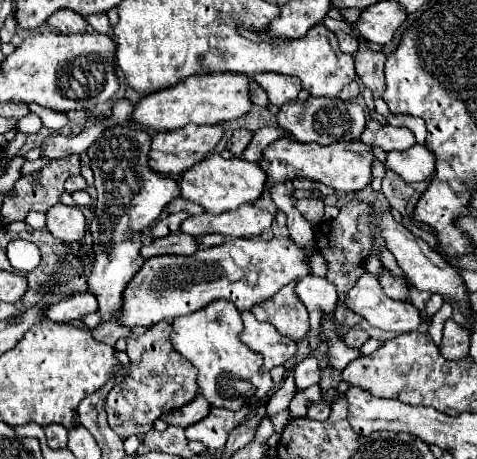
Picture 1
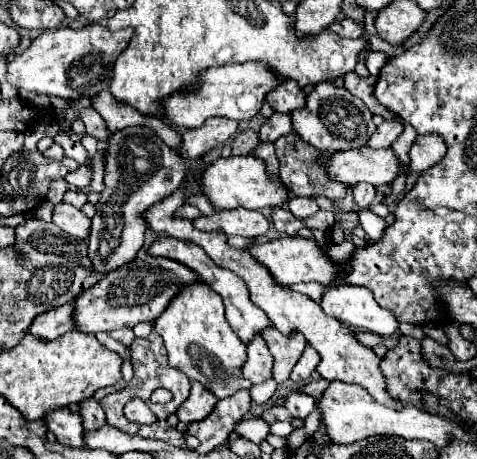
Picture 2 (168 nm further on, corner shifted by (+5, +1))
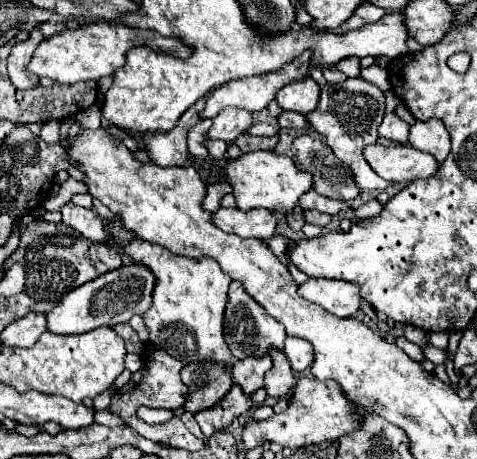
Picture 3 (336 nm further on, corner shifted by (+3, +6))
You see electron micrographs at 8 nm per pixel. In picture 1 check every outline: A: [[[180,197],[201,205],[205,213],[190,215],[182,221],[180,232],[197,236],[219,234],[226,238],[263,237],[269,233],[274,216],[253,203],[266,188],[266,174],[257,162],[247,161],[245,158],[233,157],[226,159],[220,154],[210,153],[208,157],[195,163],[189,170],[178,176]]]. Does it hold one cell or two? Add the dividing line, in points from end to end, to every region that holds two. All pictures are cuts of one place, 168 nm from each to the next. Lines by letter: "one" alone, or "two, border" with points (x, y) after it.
A: two, border (252, 204), (250, 202), (244, 203), (216, 214), (205, 212)

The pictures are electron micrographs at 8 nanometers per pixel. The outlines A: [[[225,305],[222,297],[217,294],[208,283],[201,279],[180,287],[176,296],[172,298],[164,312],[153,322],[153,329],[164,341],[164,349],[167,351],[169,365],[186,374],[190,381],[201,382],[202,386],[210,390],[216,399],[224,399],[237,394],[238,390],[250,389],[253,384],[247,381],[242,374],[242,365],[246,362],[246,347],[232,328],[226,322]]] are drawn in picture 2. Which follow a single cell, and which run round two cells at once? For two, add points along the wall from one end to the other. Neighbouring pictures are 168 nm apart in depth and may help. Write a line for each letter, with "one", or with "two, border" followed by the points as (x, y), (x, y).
A: one

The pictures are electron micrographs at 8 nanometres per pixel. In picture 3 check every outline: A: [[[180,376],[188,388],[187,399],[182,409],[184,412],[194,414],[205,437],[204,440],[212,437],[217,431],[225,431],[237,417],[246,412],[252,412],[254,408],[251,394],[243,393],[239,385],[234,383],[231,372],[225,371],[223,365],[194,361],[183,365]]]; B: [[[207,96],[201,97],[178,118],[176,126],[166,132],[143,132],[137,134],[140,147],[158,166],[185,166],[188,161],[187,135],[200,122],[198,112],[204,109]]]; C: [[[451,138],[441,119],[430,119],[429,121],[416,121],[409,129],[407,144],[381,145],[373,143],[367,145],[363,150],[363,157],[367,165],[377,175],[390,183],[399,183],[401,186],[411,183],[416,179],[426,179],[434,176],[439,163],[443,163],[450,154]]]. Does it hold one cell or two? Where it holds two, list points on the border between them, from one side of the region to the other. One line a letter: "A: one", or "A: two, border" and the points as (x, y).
A: two, border (234, 383), (212, 406), (199, 410), (194, 414)
B: one
C: two, border (407, 144), (409, 143), (419, 150), (428, 152), (439, 162)

